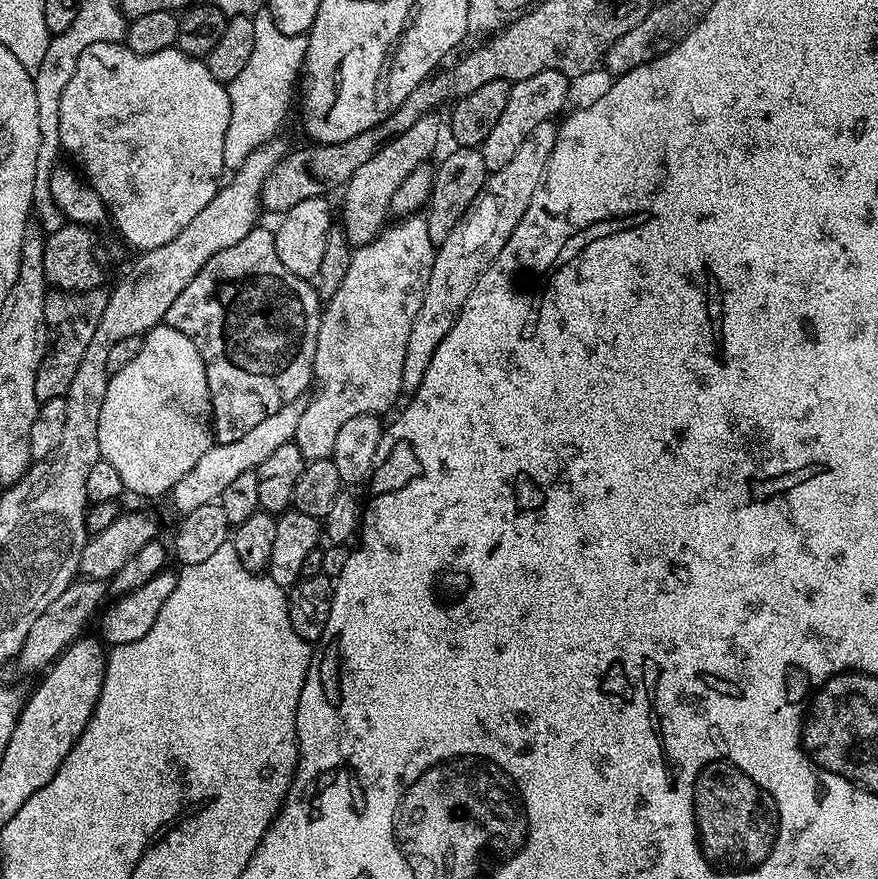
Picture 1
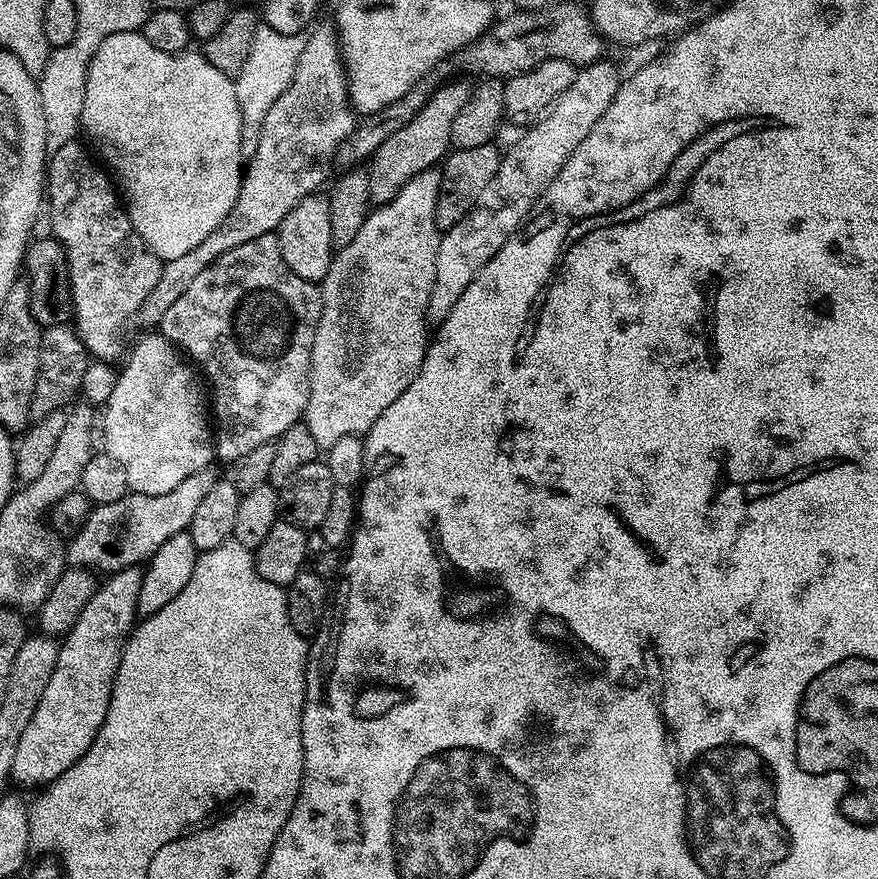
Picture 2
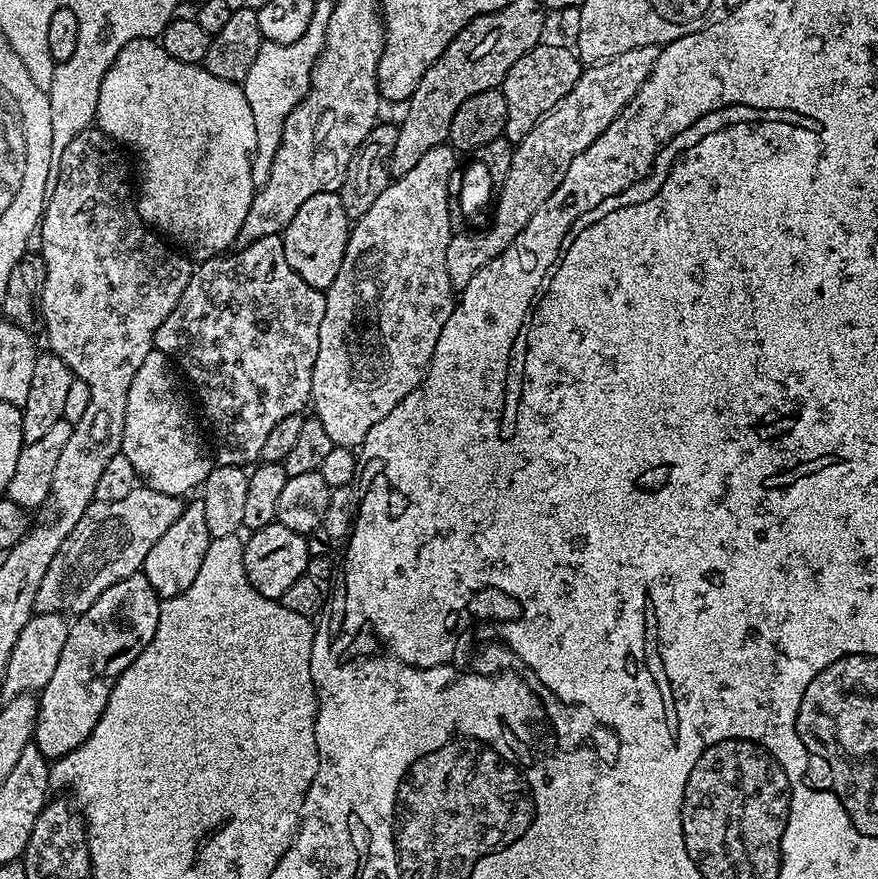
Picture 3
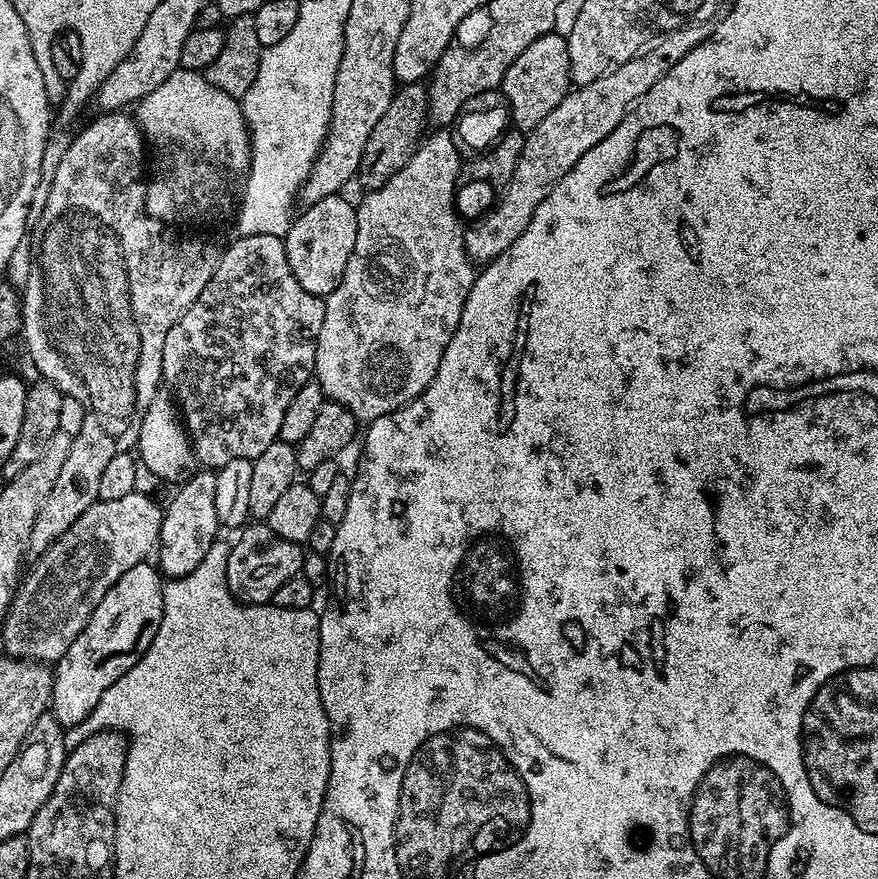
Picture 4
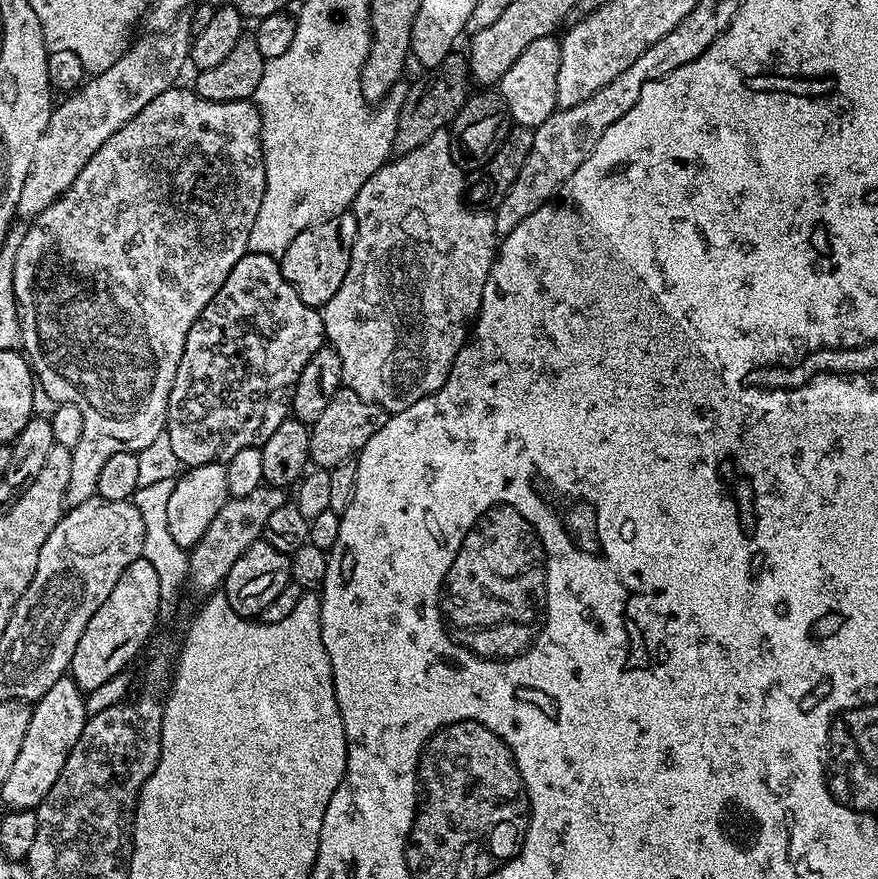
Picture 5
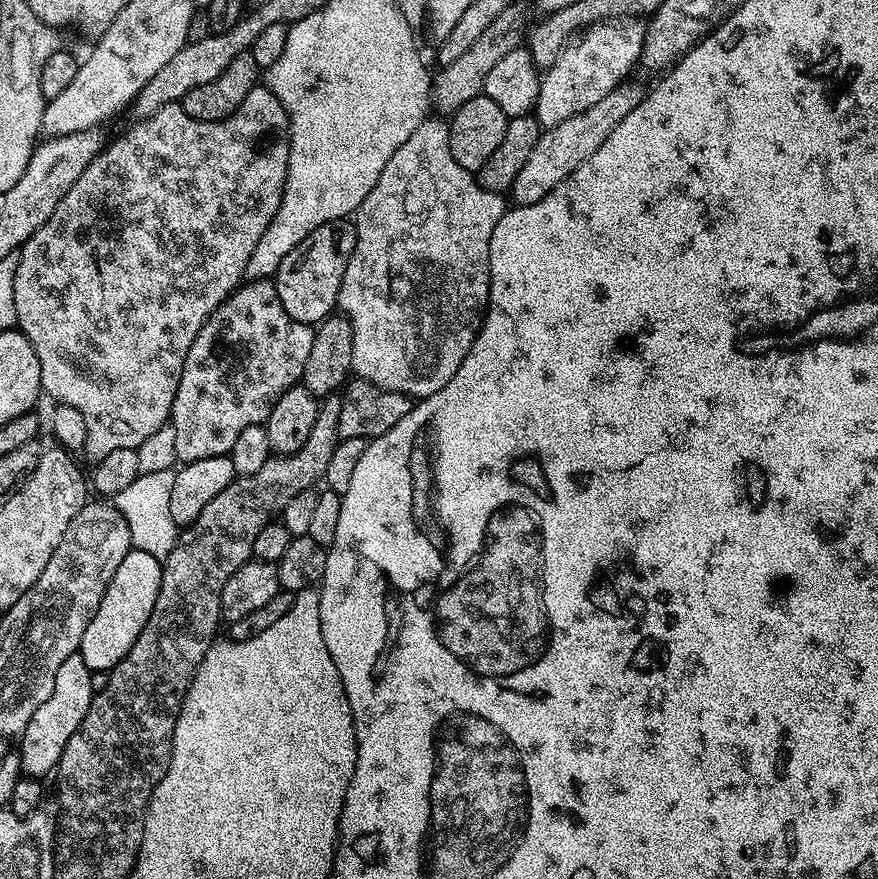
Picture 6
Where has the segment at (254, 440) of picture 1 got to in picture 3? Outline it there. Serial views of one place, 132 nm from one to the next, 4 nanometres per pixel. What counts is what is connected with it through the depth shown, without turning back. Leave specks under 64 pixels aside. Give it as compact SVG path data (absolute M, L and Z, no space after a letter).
M137 486L118 502L96 500L86 510L86 514L78 518L78 526L70 530L66 542L62 542L58 554L54 554L54 562L50 562L50 570L46 570L42 586L38 586L36 612L79 614L90 610L90 606L94 606L96 599L106 590L110 590L114 582L133 576L143 569L146 554L150 554L154 542L158 542L158 538L162 538L162 534L166 534L166 530L170 530L174 522L178 522L184 506L185 501L181 497L162 494L147 486Z

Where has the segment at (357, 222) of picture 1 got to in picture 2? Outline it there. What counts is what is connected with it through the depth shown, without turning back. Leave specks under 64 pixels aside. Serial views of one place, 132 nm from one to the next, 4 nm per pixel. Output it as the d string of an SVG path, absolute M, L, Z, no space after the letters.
M456 78L439 85L428 97L422 110L418 110L418 114L414 114L414 118L410 118L410 122L406 122L402 130L390 134L390 138L386 138L382 146L378 146L378 150L366 164L373 205L390 202L396 197L398 190L402 190L402 186L410 182L410 178L422 174L422 170L437 167L447 157L452 148L450 129L454 126L454 117L458 115L458 110L462 110L470 91L470 84L467 82L469 83L467 79Z

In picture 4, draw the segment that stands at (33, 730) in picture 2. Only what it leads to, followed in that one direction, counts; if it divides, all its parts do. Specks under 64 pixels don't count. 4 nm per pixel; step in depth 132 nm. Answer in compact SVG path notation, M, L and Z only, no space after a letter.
M151 563L130 566L110 590L106 598L94 606L84 629L70 642L70 650L55 661L52 677L50 715L66 730L82 722L102 702L102 694L146 654L164 613L164 580Z

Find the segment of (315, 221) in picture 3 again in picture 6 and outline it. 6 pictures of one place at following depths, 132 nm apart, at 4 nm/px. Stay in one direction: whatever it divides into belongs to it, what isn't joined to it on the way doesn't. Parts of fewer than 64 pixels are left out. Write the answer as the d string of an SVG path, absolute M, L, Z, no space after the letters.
M345 218L318 226L314 234L306 234L306 238L302 238L302 242L298 242L298 246L294 246L286 258L282 258L274 283L278 298L290 318L315 326L333 315L342 286L342 274L346 274L346 266L350 262L350 254L354 254L355 245L356 225L351 219Z

